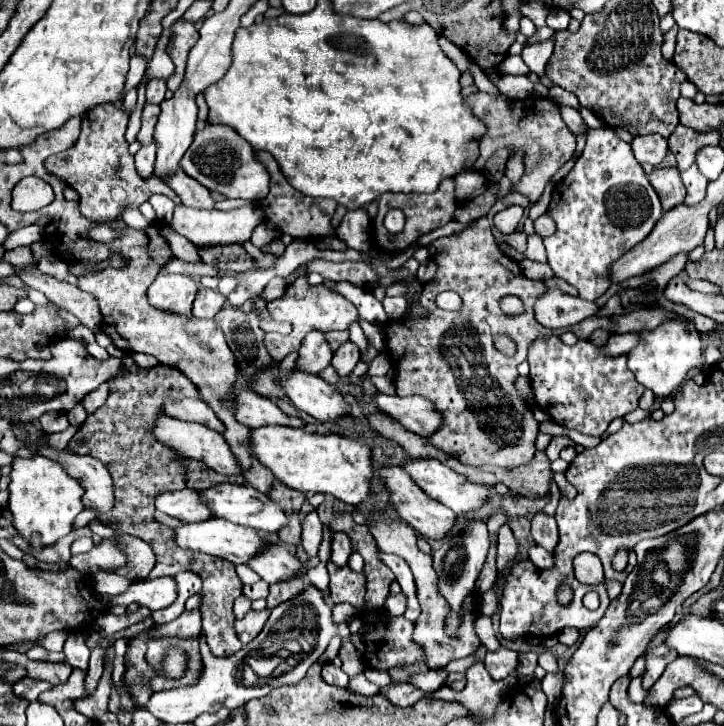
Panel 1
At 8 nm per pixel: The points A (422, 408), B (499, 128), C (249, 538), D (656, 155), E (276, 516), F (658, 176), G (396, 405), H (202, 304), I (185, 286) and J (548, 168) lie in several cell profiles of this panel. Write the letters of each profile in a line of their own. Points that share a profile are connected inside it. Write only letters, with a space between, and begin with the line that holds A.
A G
B J
C
D
E
F
H
I

